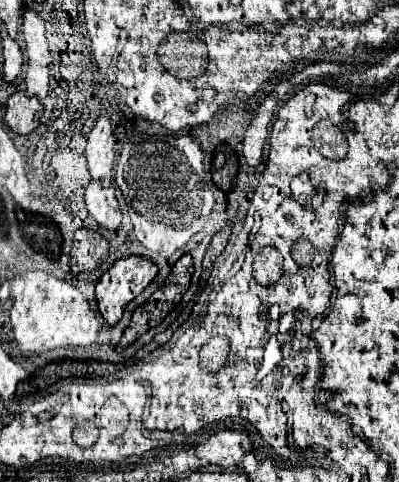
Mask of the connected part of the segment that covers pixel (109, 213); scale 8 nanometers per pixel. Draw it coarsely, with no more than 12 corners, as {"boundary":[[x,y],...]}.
{"boundary":[[98,180],[86,186],[86,210],[102,228],[114,230],[122,212],[114,188]]}

